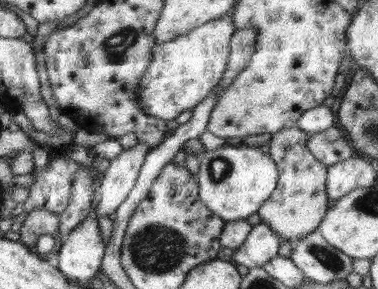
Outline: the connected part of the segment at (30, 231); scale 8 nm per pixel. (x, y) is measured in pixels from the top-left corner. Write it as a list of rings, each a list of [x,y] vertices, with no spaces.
[[[35,210],[27,214],[26,219],[18,233],[23,245],[28,246],[37,254],[36,243],[42,235],[52,235],[55,237],[55,249],[61,247],[63,237],[59,237],[60,217],[58,214],[51,213],[47,210]]]

